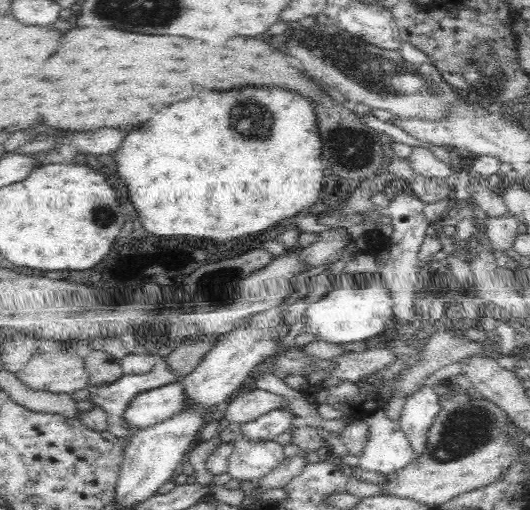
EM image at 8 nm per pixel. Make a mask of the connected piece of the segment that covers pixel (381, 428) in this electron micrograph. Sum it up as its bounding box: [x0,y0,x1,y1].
[358,409,414,475]

